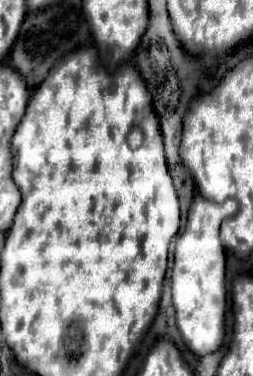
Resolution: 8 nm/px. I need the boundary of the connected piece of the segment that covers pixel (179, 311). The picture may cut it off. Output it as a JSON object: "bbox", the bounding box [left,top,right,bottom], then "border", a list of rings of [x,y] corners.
{"bbox":[171,194,237,354],"border":[[[197,194],[189,206],[187,226],[177,238],[175,246],[175,264],[171,276],[173,306],[177,316],[177,328],[183,336],[183,342],[193,354],[215,352],[223,340],[223,320],[225,320],[225,250],[219,240],[219,226],[223,218],[237,212],[235,202],[217,204],[213,200]]]}

